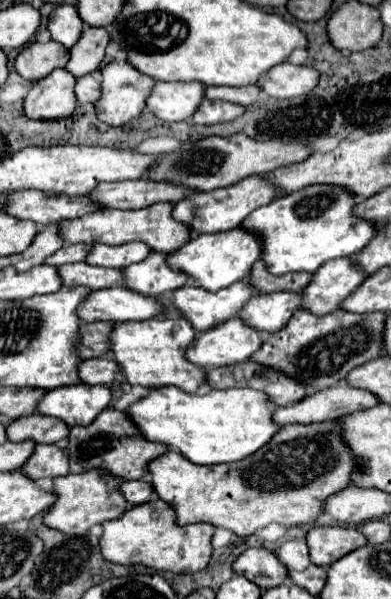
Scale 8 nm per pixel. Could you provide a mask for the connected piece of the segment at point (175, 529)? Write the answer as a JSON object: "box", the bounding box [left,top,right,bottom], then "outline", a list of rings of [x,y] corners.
{"box":[100,495,216,573],"outline":[[[156,495],[142,505],[130,507],[122,517],[102,523],[104,533],[100,537],[100,547],[104,557],[120,565],[146,565],[156,571],[172,573],[198,573],[208,567],[212,557],[212,535],[216,527],[210,523],[194,523],[180,527],[176,523],[176,511],[170,503],[158,499]]]}

